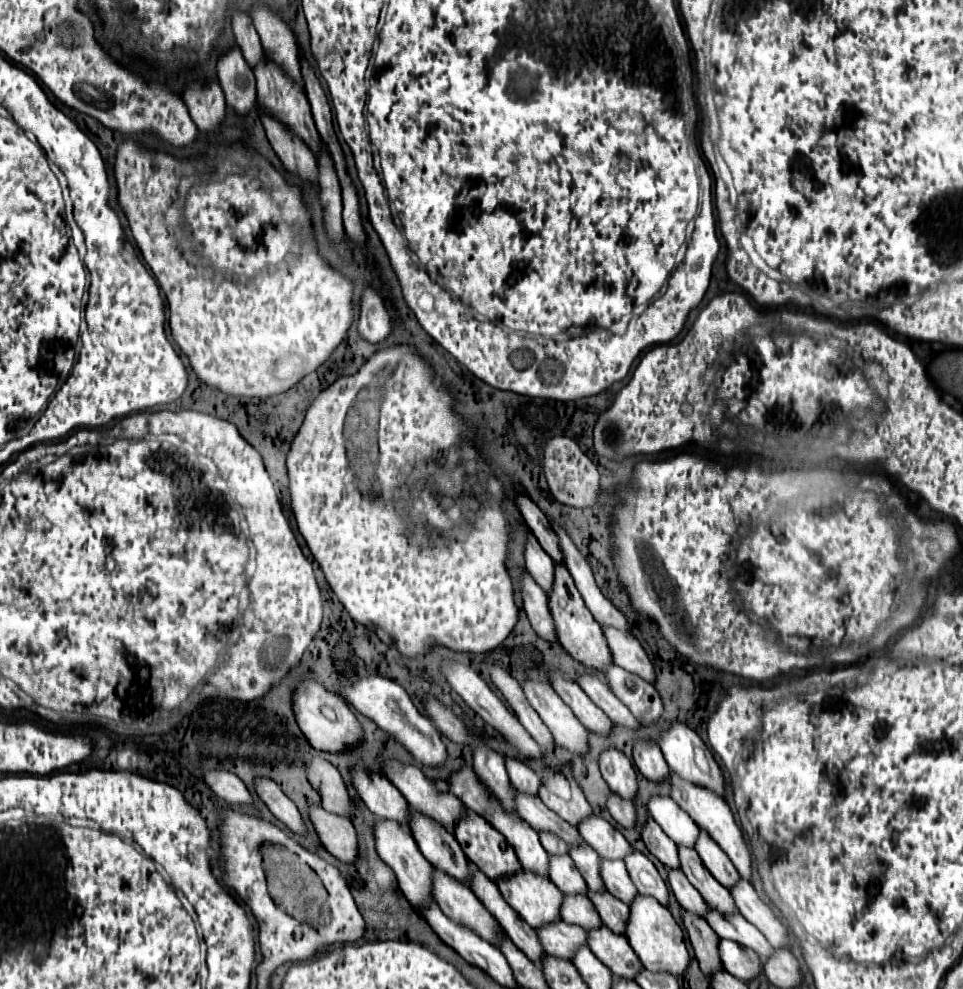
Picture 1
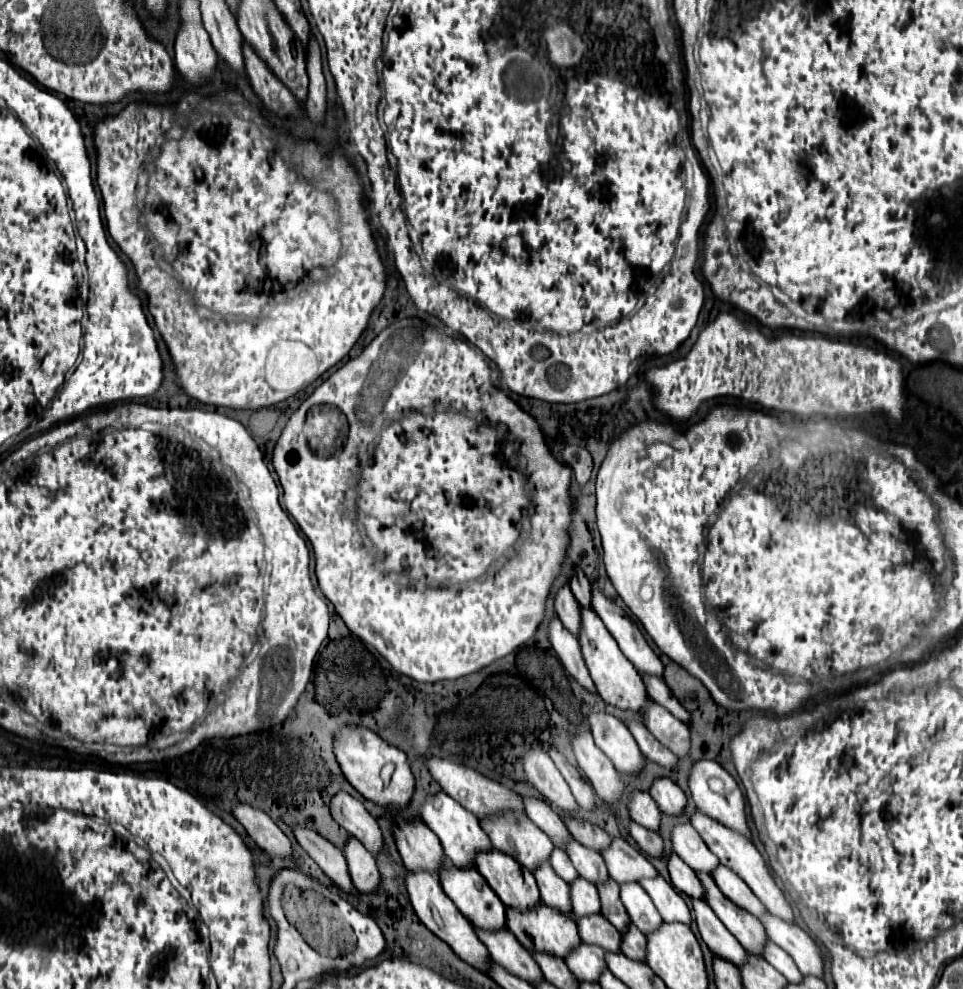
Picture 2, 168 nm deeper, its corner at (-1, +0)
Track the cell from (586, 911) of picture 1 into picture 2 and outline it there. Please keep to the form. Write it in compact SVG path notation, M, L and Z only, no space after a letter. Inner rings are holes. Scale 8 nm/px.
M603 915L579 917L577 929L583 943L595 943L605 951L619 951L619 931Z

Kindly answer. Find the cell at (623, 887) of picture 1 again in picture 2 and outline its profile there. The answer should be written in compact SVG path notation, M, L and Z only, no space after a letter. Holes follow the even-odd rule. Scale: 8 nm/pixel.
M621 883L621 903L625 905L629 919L643 931L653 931L663 921L655 911L653 901L639 883Z

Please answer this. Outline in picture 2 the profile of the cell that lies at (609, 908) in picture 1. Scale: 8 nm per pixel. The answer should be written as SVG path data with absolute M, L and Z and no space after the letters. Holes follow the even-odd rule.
M629 923L625 933L621 935L621 951L631 959L643 961L643 951L645 951L643 943L645 943L645 935L633 923Z

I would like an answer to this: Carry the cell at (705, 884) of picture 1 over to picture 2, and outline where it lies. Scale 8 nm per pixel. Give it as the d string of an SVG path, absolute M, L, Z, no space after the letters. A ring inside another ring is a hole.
M697 871L697 877L705 889L707 905L715 911L715 915L723 921L723 925L739 939L739 943L747 951L755 951L755 955L761 955L759 943L763 943L763 939L767 939L767 935L763 935L763 929L759 927L759 919L755 915L751 915L749 911L741 909L739 905L735 905L733 901L729 901L719 891L719 887L711 879L711 875Z

